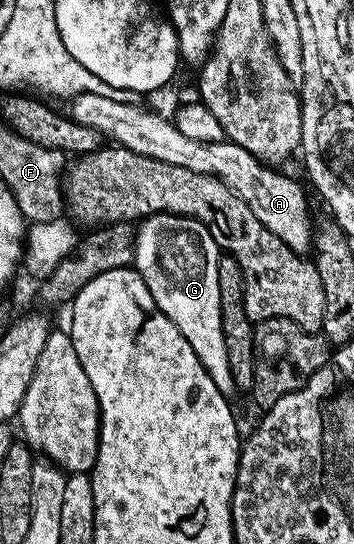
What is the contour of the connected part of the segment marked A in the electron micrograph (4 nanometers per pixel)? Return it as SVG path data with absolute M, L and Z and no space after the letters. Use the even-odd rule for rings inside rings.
M83 92L71 97L71 119L82 126L94 126L109 141L115 142L119 147L128 148L134 154L142 154L154 158L158 162L166 162L170 166L182 166L186 170L194 170L198 174L219 176L222 183L231 190L235 196L242 198L250 210L254 210L254 218L266 226L290 250L304 254L314 244L314 223L308 217L308 200L304 197L304 188L296 180L267 168L265 161L259 156L250 154L242 146L232 143L225 138L220 141L204 142L188 138L176 128L171 119L159 116L156 112L147 112L139 108L139 103L127 104L116 102L112 98L102 98L102 94Z

